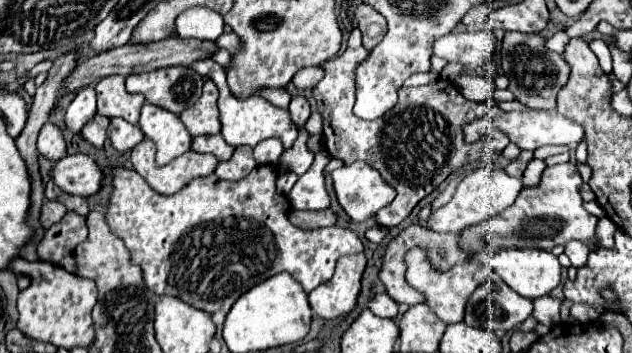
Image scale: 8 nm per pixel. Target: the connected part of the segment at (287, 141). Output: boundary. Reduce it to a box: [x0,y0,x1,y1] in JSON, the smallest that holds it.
[188,59,298,149]

